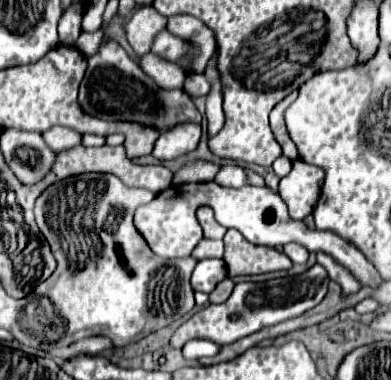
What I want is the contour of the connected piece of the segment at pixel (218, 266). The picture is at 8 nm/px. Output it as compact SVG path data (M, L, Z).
M206 258L200 260L194 268L192 274L192 288L200 290L204 294L210 294L218 282L222 282L226 278L226 266L224 260L218 258Z

